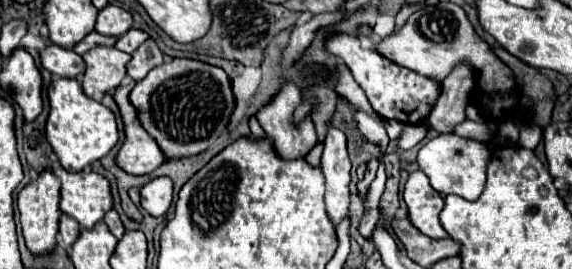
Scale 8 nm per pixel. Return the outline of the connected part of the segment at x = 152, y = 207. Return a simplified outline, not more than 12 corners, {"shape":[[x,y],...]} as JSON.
{"shape":[[157,177],[141,187],[141,205],[153,217],[171,207],[169,177]]}

